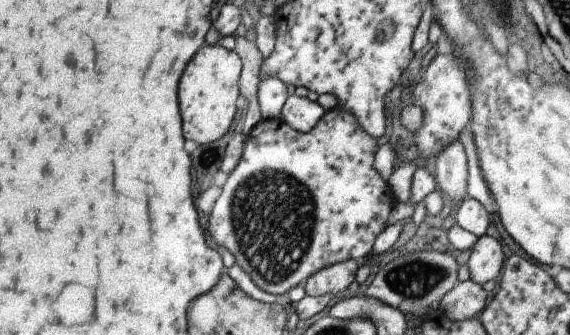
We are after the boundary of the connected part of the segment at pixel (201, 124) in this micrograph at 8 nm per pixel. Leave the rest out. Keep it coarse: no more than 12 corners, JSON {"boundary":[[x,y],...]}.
{"boundary":[[202,46],[178,82],[182,136],[219,139],[238,106],[241,62]]}

